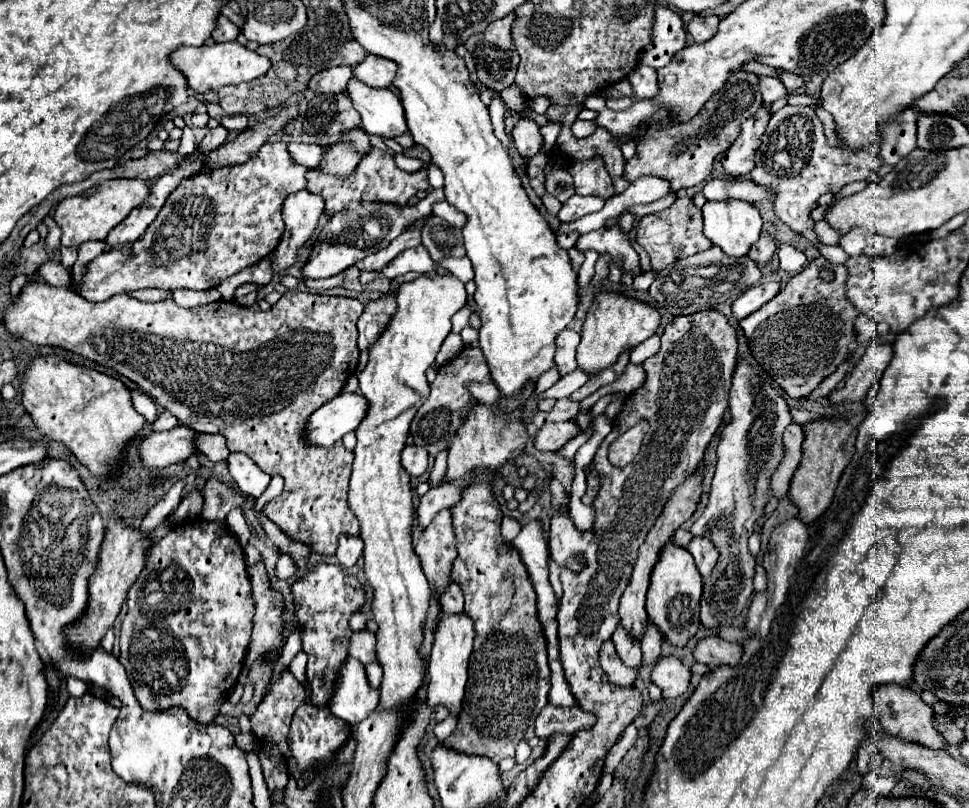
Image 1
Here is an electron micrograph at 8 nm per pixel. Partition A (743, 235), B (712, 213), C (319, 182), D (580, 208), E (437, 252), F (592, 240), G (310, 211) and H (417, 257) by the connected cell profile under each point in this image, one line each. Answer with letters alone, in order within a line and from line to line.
A B
C
D
E
F
G
H

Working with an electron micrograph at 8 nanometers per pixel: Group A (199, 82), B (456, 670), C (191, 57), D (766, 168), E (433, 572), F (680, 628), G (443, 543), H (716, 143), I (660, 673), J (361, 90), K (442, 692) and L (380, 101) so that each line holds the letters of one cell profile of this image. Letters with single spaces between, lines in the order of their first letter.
A C
B K
D
E G
F
H
I
J L

